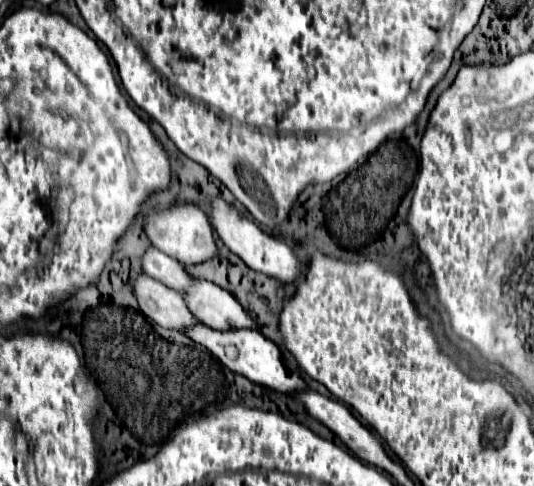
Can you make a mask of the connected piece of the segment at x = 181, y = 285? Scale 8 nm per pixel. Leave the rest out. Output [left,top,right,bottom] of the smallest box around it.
[141,245,189,291]

